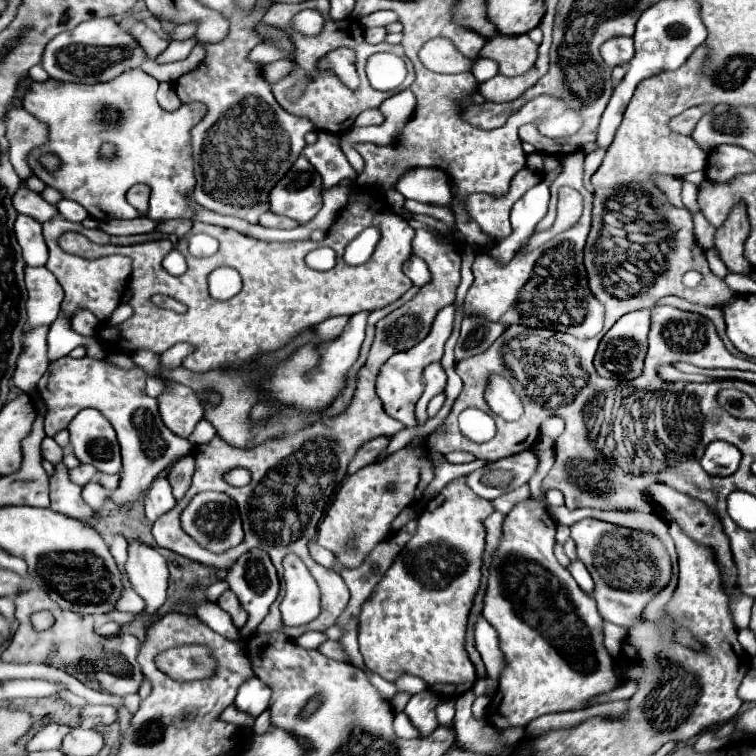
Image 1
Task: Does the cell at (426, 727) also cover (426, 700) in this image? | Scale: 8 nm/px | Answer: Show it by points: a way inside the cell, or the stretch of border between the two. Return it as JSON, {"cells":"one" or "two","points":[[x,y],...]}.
{"cells":"one","points":[[418,714]]}

